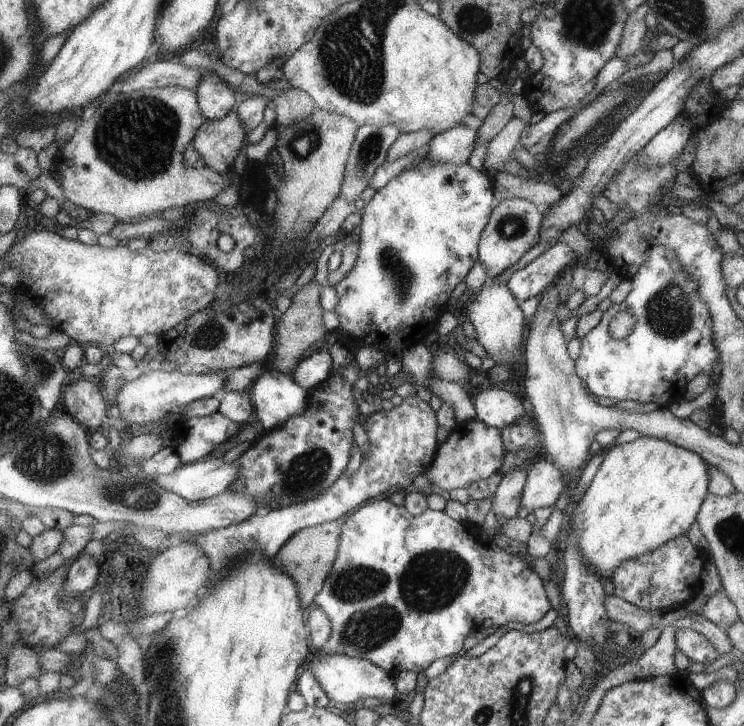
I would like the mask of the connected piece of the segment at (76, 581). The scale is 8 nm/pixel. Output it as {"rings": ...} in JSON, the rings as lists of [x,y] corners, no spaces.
{"rings":[[[80,554],[80,558],[68,570],[68,576],[62,584],[62,596],[74,596],[90,592],[101,581],[100,567],[96,558],[90,554]]]}

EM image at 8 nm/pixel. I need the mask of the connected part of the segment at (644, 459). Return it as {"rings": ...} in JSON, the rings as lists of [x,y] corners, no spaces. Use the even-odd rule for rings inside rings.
{"rings":[[[641,436],[632,442],[614,444],[604,449],[604,460],[598,473],[570,516],[568,534],[572,532],[578,540],[584,562],[600,574],[600,579],[610,579],[622,562],[644,555],[644,552],[652,552],[662,544],[688,534],[710,493],[708,480],[708,464],[703,457],[671,441]]]}

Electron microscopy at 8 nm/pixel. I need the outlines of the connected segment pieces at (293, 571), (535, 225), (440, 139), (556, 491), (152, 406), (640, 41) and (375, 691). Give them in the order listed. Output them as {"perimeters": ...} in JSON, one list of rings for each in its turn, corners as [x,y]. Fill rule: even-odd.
{"perimeters":[[[[332,520],[324,522],[312,528],[302,528],[284,544],[283,548],[273,557],[276,568],[288,572],[288,576],[292,576],[299,585],[300,604],[304,608],[312,608],[315,597],[319,595],[323,585],[326,583],[328,576],[331,575],[335,560],[338,558],[340,536],[343,532],[344,520]]],[[[522,198],[505,199],[491,213],[483,240],[480,240],[480,262],[486,268],[488,279],[498,277],[512,268],[536,244],[540,243],[540,228],[544,213],[532,201]]],[[[465,122],[456,124],[454,128],[436,135],[428,142],[428,154],[424,154],[424,160],[430,160],[432,163],[442,160],[450,164],[467,164],[477,138],[478,129]]],[[[551,460],[534,464],[527,472],[527,480],[520,494],[520,508],[532,510],[554,507],[566,491],[564,474]]],[[[152,371],[141,375],[135,380],[128,381],[116,394],[115,413],[128,423],[144,426],[148,422],[158,422],[166,414],[175,413],[180,407],[187,407],[188,404],[210,398],[210,396],[221,396],[224,392],[224,384],[228,378],[226,372],[208,372],[207,374],[189,374],[177,371]]],[[[647,2],[638,6],[636,10],[632,10],[627,23],[624,24],[624,31],[615,58],[630,58],[645,49],[644,37],[648,32],[648,26],[644,19],[649,13]]],[[[318,651],[314,652],[309,668],[314,670],[318,684],[328,694],[328,699],[333,700],[338,708],[347,710],[358,707],[368,698],[377,698],[382,700],[383,703],[392,703],[394,700],[399,699],[394,676],[375,666],[372,662],[364,660],[364,658],[350,658],[346,654],[322,656]]]]}

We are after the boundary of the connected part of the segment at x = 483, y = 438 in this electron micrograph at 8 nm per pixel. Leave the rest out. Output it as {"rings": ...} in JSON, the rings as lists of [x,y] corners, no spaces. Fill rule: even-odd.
{"rings":[[[479,419],[457,423],[439,452],[431,468],[428,468],[427,479],[430,484],[442,490],[451,491],[457,488],[468,489],[472,482],[486,480],[500,471],[507,451],[502,444],[502,432],[498,428],[486,426]]]}

